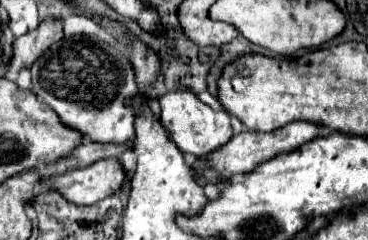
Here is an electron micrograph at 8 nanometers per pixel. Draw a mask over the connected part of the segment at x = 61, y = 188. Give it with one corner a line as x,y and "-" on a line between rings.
105,158
87,168
51,176
45,180
45,184
49,182
53,182
53,190
61,192
69,202
95,204
121,190
125,182
125,170
119,158

